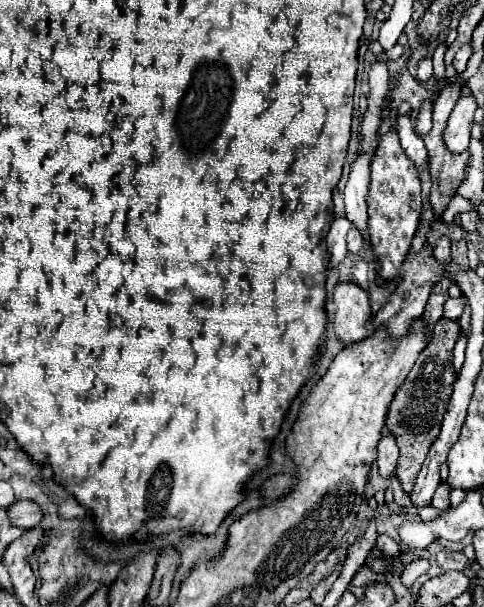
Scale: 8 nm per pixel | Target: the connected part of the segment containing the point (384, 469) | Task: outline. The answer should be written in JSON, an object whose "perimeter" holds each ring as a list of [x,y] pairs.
{"perimeter":[[[384,431],[382,439],[378,443],[378,461],[376,461],[378,473],[384,481],[394,477],[396,463],[398,463],[398,447],[394,443],[394,437],[388,431]]]}

